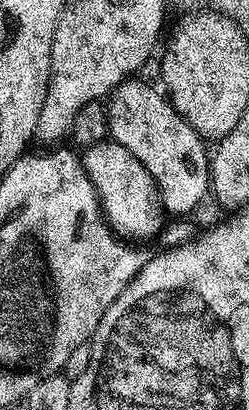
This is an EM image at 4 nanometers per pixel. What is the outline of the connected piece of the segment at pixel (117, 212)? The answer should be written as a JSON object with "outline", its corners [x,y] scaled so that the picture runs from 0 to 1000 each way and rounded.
{"outline":[[[426,339],[341,361],[329,373],[337,415],[402,478],[402,505],[434,544],[478,571],[530,583],[542,568],[602,578],[639,571],[667,546],[667,512],[643,495],[643,468],[586,407],[470,344]]]}

